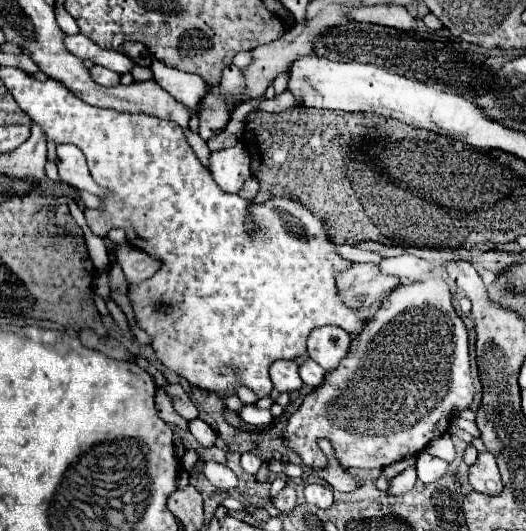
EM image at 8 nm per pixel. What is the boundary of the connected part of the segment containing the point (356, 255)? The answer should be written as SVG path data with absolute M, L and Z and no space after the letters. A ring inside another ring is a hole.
M342 244L340 254L350 262L380 262L380 260L384 260L384 256L380 256L380 252L362 250L362 248L350 246L350 244Z

